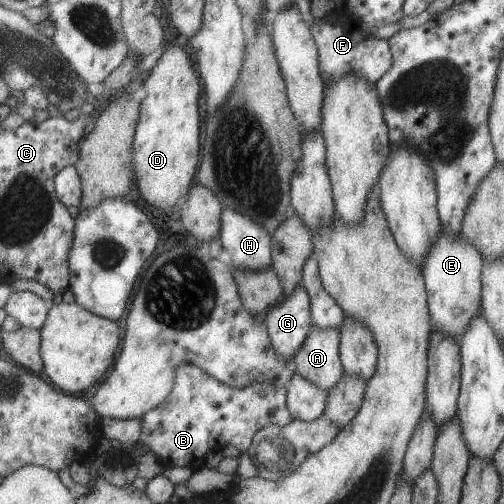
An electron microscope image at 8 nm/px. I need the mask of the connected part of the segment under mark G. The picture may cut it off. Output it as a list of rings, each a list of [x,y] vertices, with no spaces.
[[[299,284],[291,295],[273,304],[263,316],[265,328],[275,350],[283,360],[293,358],[295,350],[311,330],[308,295]]]

